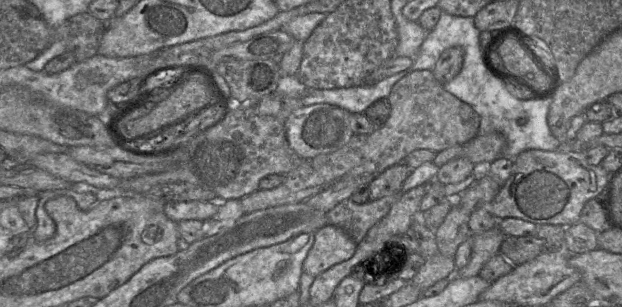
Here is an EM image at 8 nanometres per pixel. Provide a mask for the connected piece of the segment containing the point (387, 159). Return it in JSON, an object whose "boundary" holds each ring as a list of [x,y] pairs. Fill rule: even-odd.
{"boundary":[[[416,70],[404,76],[394,84],[387,97],[391,112],[388,120],[370,134],[355,134],[342,148],[328,154],[320,154],[304,162],[285,176],[285,180],[276,188],[257,190],[243,197],[240,202],[246,213],[269,207],[304,202],[310,197],[326,189],[334,181],[345,175],[379,174],[387,168],[399,164],[408,154],[417,149],[428,149],[440,152],[444,149],[462,145],[477,136],[480,117],[467,103],[447,92],[444,86],[434,77],[430,70]]]}

